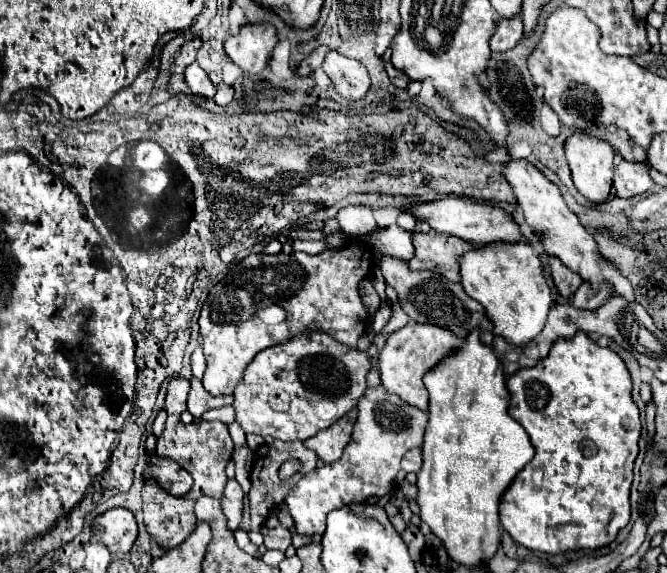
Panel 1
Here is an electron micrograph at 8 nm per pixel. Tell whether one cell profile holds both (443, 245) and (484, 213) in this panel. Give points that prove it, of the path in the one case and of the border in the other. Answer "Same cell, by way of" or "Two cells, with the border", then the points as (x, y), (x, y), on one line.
Two cells, with the border (428, 229), (432, 229), (436, 232), (447, 234), (450, 236), (457, 236), (462, 240), (466, 240), (466, 242), (471, 242), (473, 245)

